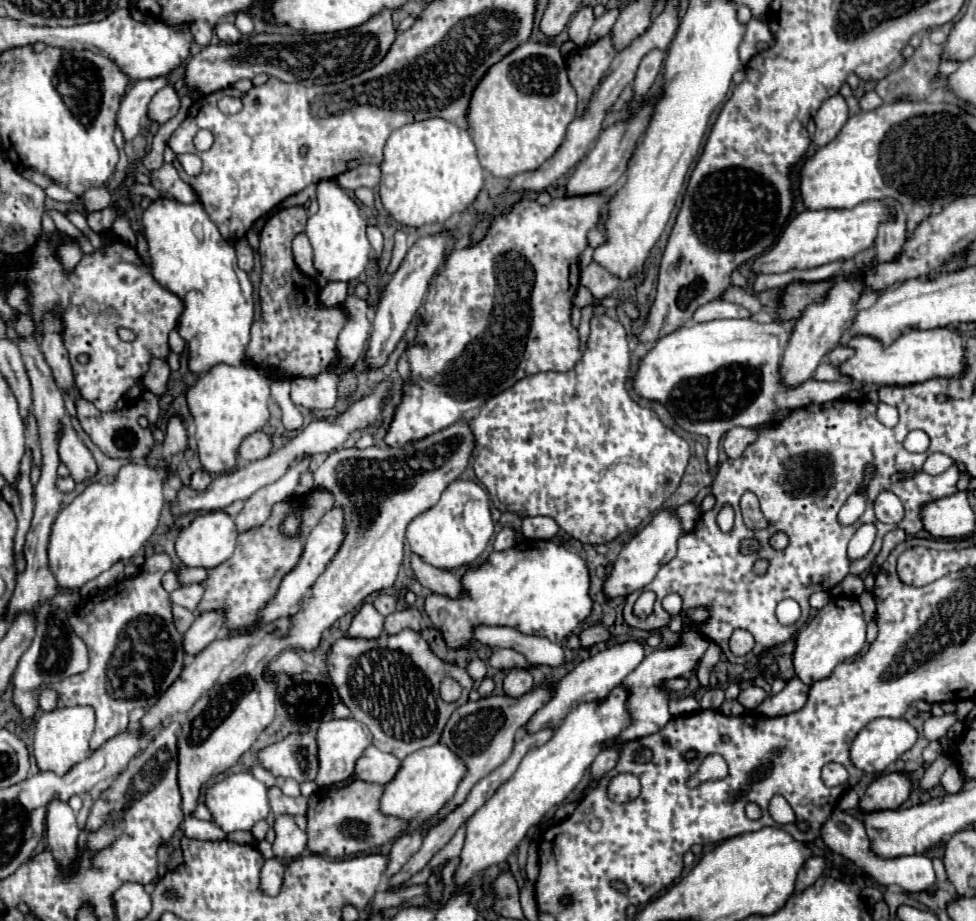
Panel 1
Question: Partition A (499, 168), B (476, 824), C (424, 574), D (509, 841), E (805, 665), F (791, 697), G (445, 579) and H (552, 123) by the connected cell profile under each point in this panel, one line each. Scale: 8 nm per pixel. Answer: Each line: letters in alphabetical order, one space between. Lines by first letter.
A H
B D
C G
E
F

